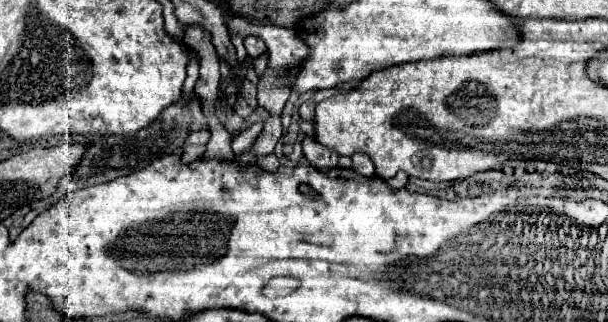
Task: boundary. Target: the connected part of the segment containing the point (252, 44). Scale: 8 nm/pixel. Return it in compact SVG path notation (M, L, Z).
M245 37L245 39L243 39L243 43L245 43L247 53L249 53L253 59L255 59L255 57L259 57L261 53L265 53L265 51L267 51L267 47L265 47L263 39L259 39L259 37Z

